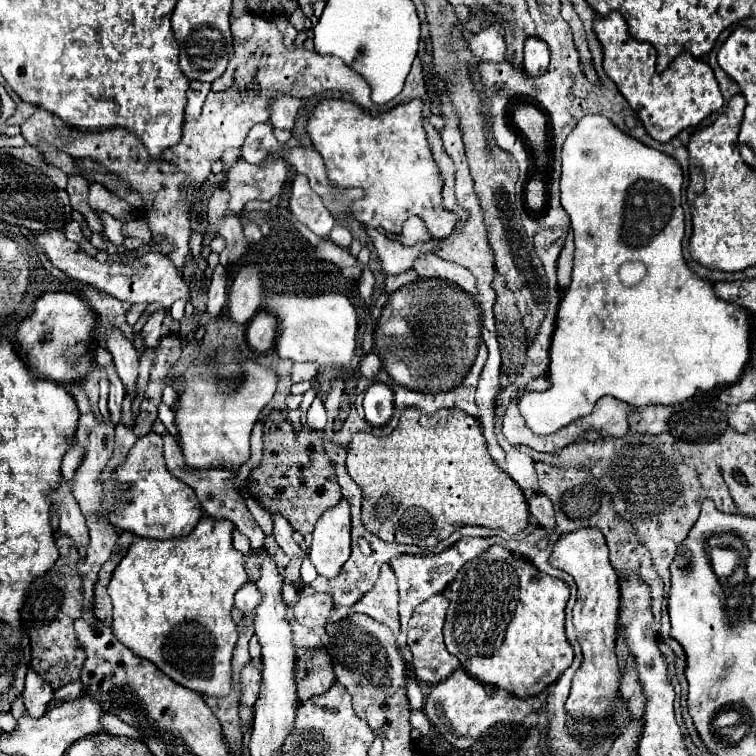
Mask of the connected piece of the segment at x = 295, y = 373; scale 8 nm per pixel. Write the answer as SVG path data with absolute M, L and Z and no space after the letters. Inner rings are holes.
M296 363L292 365L290 369L290 379L292 383L298 383L298 381L312 381L316 377L316 365L314 363Z

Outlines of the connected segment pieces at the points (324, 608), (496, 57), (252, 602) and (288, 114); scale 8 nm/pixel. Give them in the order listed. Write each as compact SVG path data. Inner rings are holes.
M316 593L312 597L304 597L294 605L296 621L304 627L326 627L332 617L332 597L328 593Z
M496 25L482 27L470 35L470 49L482 61L504 61L506 41Z
M248 581L248 583L236 593L236 607L238 607L240 611L250 613L250 611L254 611L254 609L260 605L260 599L262 599L260 589L256 587L254 581Z
M278 95L276 97L276 127L292 131L300 107L302 107L300 99L290 95Z

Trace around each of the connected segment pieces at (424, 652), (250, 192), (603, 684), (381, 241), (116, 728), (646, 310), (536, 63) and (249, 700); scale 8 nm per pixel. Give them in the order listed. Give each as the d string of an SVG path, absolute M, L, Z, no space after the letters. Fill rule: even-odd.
M434 595L430 599L426 599L424 603L420 603L414 609L414 615L408 623L408 645L412 649L412 665L416 671L416 677L420 681L428 681L428 683L440 683L444 681L456 667L460 667L460 661L448 653L446 645L444 645L444 635L442 635L442 627L444 627L444 619L446 619L446 609L448 609L448 599L444 595Z
M238 159L228 169L228 183L224 189L230 193L230 209L240 213L242 207L252 199L270 201L278 195L288 179L288 167L284 161L274 161L268 165L252 165Z
M584 527L564 535L550 555L550 565L574 577L578 587L578 601L574 605L574 627L582 645L582 665L574 673L572 691L566 701L566 711L572 719L600 721L612 715L620 691L620 667L616 659L616 633L620 613L620 585L618 575L610 565L604 535L596 527Z
M362 225L362 227L370 235L374 247L376 247L376 253L380 255L380 265L382 265L386 275L398 275L398 273L410 269L416 257L420 257L424 253L434 253L444 243L444 239L432 237L432 239L426 239L424 243L404 247L396 241L386 239L384 233L378 233L374 227L368 227L368 225Z
M106 713L106 715L102 717L102 723L104 723L106 731L108 731L108 733L112 733L112 735L128 735L128 737L140 739L140 733L138 733L132 725L128 725L128 723L124 723L124 721L116 719L116 717L114 717L114 715L110 715L110 713Z
M586 115L582 117L576 127L570 131L568 139L564 141L562 147L562 179L560 179L560 189L562 189L562 207L570 215L572 221L572 233L574 233L574 243L576 243L576 253L574 253L574 271L572 271L572 283L566 289L562 303L558 307L558 317L556 317L556 329L552 335L552 347L550 347L550 381L552 387L544 393L524 393L524 397L518 401L520 413L524 413L524 421L528 427L532 427L534 433L540 435L550 435L558 431L560 427L566 427L568 423L592 413L596 401L604 395L612 395L632 407L644 407L652 403L662 403L662 405L676 405L676 403L686 403L692 399L696 393L706 393L712 391L714 387L726 387L728 383L736 383L740 375L744 373L744 367L750 361L750 313L746 307L732 305L728 301L722 301L714 293L714 285L708 279L698 277L684 261L682 255L682 239L684 239L684 211L680 205L680 191L682 191L682 171L680 165L640 141L632 139L630 135L622 133L618 127L610 123L610 119L602 115ZM640 223L646 223L650 231L642 233L638 229ZM624 261L642 261L646 265L646 275L640 283L626 287L618 279L618 267Z
M528 37L524 45L524 71L536 77L548 69L548 63L550 63L550 51L546 43L538 37Z
M250 663L244 667L242 671L242 705L248 705L250 709L254 709L256 701L260 699L260 685L262 685L262 675L260 671L256 671Z

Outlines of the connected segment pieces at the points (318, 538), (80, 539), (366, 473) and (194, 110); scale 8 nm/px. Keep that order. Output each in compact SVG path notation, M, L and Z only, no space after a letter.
M342 499L334 509L326 511L312 533L310 561L322 577L336 577L350 555L350 507Z
M66 481L50 493L52 507L60 515L60 535L66 535L72 539L74 547L86 547L88 545L88 527L86 519L78 507L78 501L72 497L72 491Z
M404 409L390 437L356 433L346 467L362 489L364 527L388 543L434 547L464 525L502 529L508 535L528 525L524 493L488 455L480 423L460 409L440 409L434 415Z
M192 81L190 89L188 89L188 107L186 107L186 121L198 119L202 105L206 101L206 95L210 93L210 83L202 83L202 81Z

